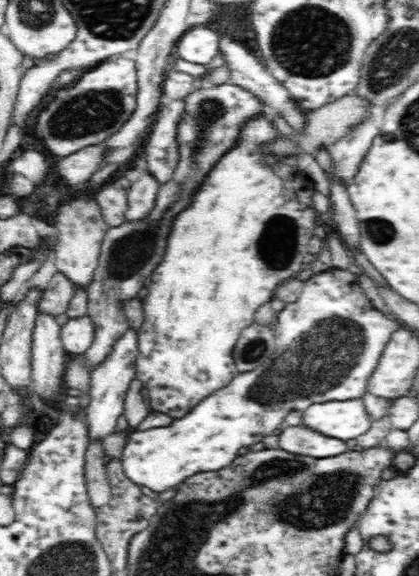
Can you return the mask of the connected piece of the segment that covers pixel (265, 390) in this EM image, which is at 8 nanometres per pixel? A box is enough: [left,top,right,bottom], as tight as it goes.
[120,269,401,492]

